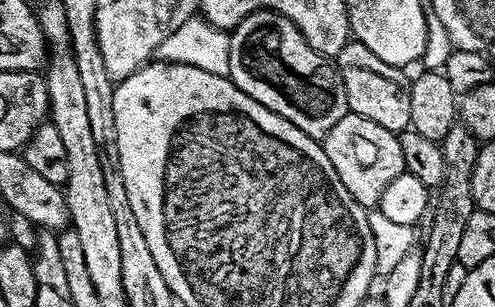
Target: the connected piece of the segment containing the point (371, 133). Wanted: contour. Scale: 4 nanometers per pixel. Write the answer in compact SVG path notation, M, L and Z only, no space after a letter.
M347 112L346 117L340 119L340 123L336 123L336 127L332 127L332 131L328 131L328 135L324 138L324 148L328 160L332 163L332 167L336 167L336 175L340 175L340 183L344 183L344 187L348 187L348 191L352 195L352 199L356 199L356 203L367 207L377 206L380 195L384 195L384 187L388 187L388 183L392 183L392 179L396 179L396 175L404 172L406 160L398 138L399 134L380 127L380 123L372 123L372 119L364 119L352 112Z

